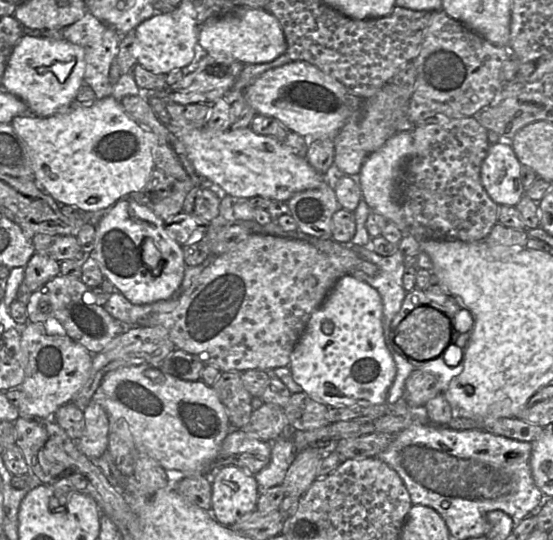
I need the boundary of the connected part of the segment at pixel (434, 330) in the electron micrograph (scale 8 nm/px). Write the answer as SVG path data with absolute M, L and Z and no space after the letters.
M431 306L411 310L400 321L394 337L401 350L418 361L444 355L450 340L450 319Z

